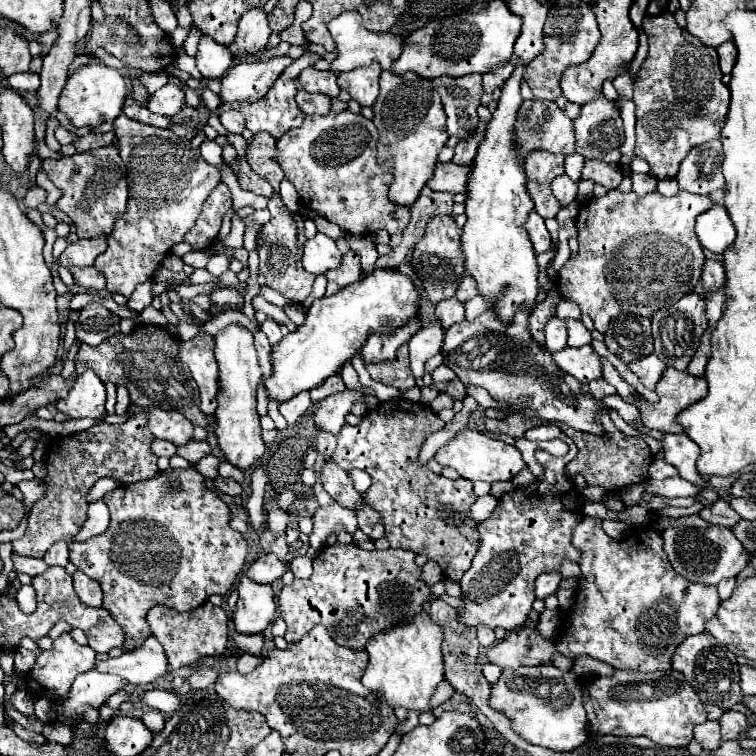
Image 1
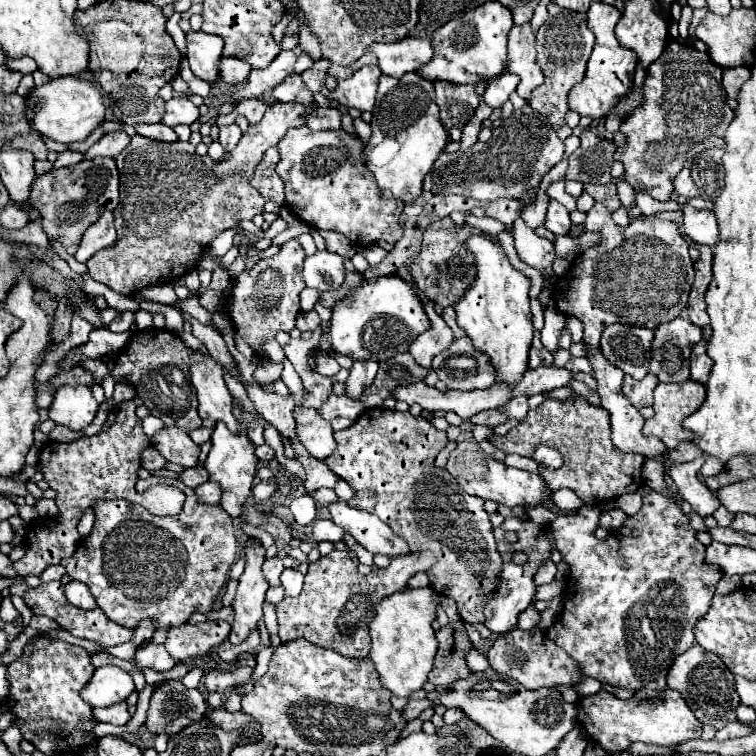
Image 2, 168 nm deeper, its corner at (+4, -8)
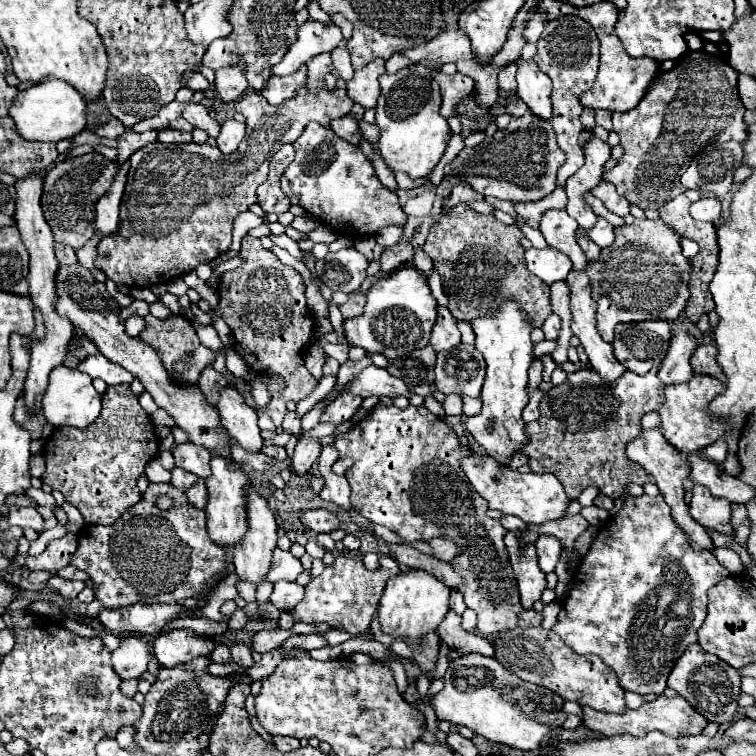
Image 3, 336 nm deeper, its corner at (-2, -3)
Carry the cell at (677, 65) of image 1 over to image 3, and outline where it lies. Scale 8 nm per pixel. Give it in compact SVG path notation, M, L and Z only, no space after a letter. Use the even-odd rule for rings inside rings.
M688 50L672 70L660 72L652 80L636 108L612 114L614 132L620 134L624 156L604 174L604 180L612 182L620 196L642 210L658 210L682 194L680 174L704 146L712 142L746 140L746 108L740 102L736 80L738 72L722 58L704 50Z

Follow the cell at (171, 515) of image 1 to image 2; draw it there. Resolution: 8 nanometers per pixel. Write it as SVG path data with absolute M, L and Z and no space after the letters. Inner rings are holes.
M148 477L136 483L136 491L144 493L146 489L150 489L152 483L174 485L180 491L184 491L186 495L184 509L174 517L156 517L156 515L150 515L142 505L134 505L124 499L98 503L96 523L92 527L92 533L84 537L80 543L80 549L84 551L76 549L72 557L62 559L62 565L66 567L68 575L88 585L90 593L94 595L98 607L106 613L106 617L130 629L138 627L142 619L156 621L156 627L174 627L174 625L186 623L186 619L196 611L208 613L220 589L228 583L230 567L238 557L234 525L230 515L226 515L226 511L222 511L218 505L214 507L198 505L194 499L194 489L184 487L180 479Z

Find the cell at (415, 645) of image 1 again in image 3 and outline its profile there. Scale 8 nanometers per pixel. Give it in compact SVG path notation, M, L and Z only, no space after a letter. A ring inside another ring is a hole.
M422 570L400 572L398 576L392 578L392 582L386 584L384 594L378 602L380 630L394 640L404 640L420 646L422 638L428 632L434 632L436 626L440 626L440 622L444 620L448 612L448 596L450 588L438 578L432 578L432 574Z

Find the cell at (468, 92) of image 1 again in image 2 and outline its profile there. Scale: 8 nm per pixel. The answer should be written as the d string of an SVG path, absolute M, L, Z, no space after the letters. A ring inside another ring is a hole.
M436 81L436 105L440 107L440 121L446 129L464 127L474 109L478 107L478 95L474 85L456 85L448 81Z

